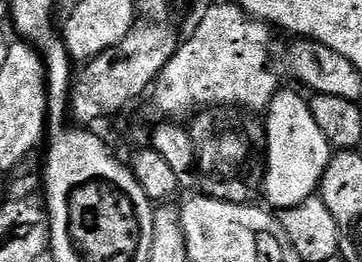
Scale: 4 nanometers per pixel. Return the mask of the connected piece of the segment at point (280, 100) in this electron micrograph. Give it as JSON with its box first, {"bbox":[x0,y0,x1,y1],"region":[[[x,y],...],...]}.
{"bbox":[262,89,330,211],"region":[[[281,89],[273,96],[266,111],[266,117],[268,117],[268,162],[266,158],[262,194],[263,197],[268,197],[269,207],[276,206],[272,208],[277,211],[288,210],[292,206],[302,204],[302,200],[311,198],[317,193],[320,178],[328,167],[330,147],[326,136],[322,136],[322,131],[318,129],[318,124],[314,124],[314,116],[310,116],[307,101],[303,97],[300,99],[292,90]]]}

